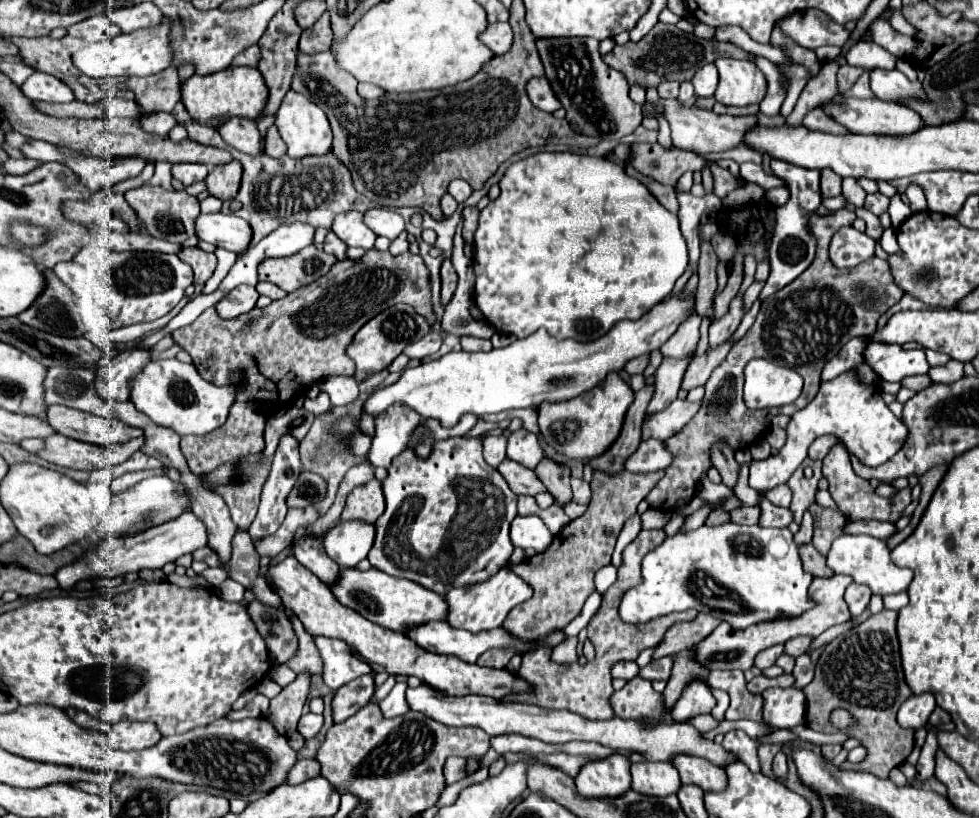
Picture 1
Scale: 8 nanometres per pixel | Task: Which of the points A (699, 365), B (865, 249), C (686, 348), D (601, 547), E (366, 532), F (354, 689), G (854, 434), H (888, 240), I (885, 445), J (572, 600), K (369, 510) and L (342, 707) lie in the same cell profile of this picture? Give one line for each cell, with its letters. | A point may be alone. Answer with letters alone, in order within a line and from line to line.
A
B
C
D J
E
F L
G I
H
K

